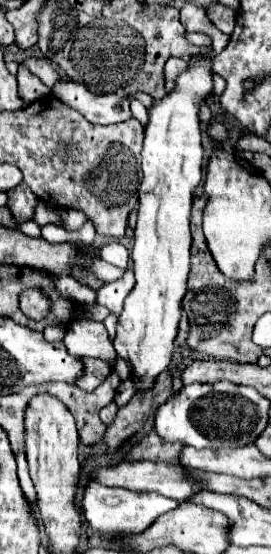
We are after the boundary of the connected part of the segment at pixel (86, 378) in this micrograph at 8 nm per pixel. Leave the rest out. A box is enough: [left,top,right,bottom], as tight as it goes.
[75,357,113,391]

